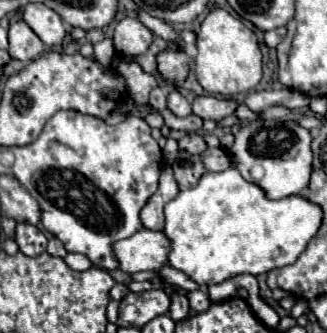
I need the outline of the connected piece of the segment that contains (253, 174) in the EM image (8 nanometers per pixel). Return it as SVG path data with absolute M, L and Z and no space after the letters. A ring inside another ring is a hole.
M263 120L249 122L235 132L235 144L231 148L233 164L241 172L241 176L249 182L257 182L269 198L285 198L293 194L303 194L309 186L311 176L311 134L301 128L297 122L277 122L269 124ZM283 144L291 144L291 148L281 148Z

